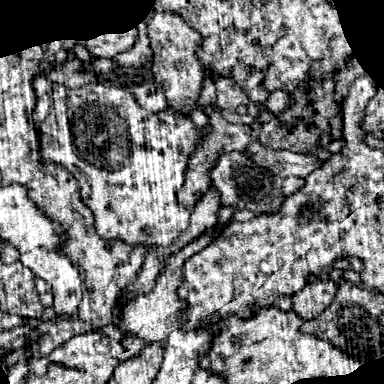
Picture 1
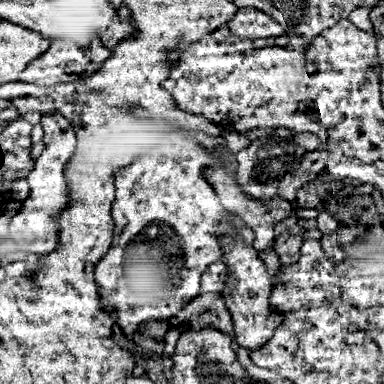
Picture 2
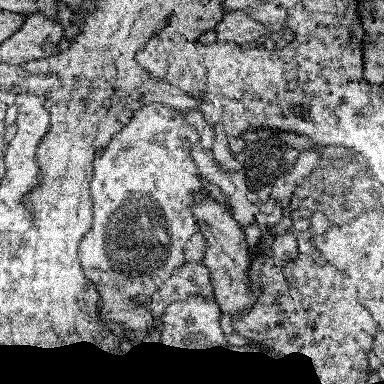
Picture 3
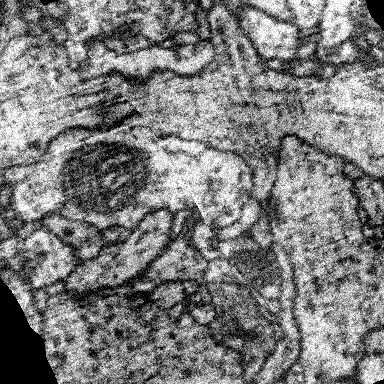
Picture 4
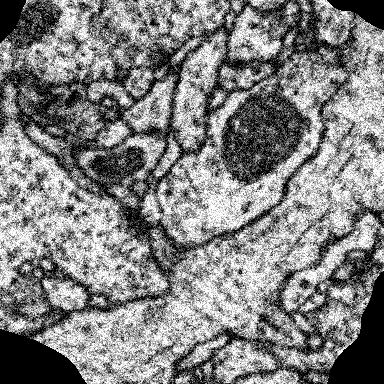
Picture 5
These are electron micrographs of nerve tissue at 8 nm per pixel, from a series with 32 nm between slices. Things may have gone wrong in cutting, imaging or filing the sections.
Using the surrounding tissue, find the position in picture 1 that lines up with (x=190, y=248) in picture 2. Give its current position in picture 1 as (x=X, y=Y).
(x=140, y=134)

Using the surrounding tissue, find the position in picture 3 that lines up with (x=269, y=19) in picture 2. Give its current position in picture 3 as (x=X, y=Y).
(x=255, y=21)

